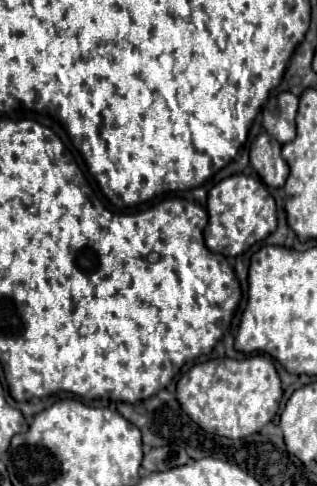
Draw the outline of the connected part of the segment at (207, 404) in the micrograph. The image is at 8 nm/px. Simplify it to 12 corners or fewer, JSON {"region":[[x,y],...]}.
{"region":[[268,355],[210,359],[176,385],[204,431],[242,439],[276,415]]}

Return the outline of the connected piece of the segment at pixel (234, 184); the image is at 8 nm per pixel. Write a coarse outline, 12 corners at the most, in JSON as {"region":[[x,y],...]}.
{"region":[[244,173],[208,191],[204,241],[236,257],[276,229],[266,185]]}

